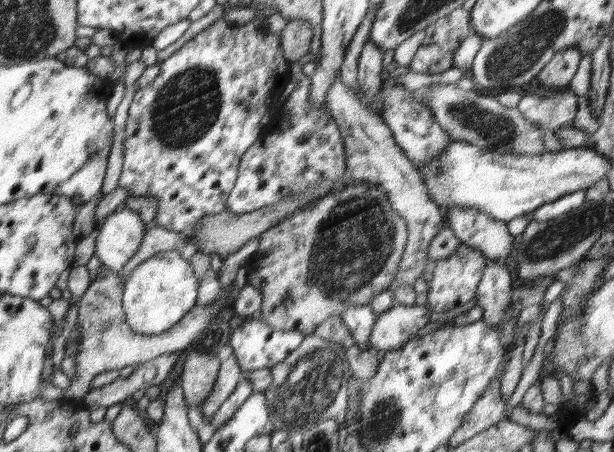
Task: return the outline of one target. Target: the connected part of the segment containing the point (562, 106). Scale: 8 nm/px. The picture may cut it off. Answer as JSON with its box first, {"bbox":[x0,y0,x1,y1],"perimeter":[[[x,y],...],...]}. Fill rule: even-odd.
{"bbox":[516,89,578,133],"perimeter":[[[567,89],[546,100],[523,96],[516,108],[526,120],[555,133],[562,126],[572,125],[578,111],[578,96]]]}

